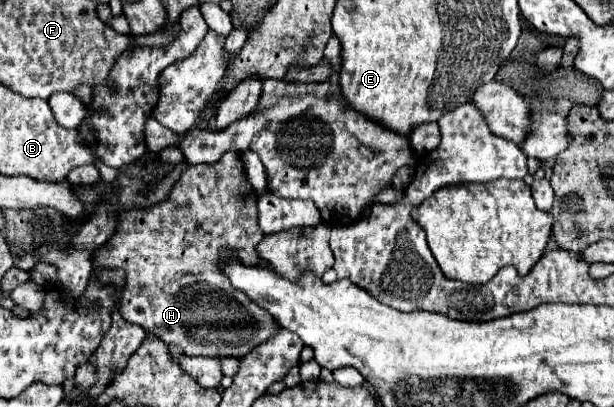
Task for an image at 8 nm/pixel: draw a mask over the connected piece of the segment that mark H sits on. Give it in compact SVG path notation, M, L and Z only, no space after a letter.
M225 152L215 164L195 164L189 166L181 180L173 186L169 200L153 206L153 208L133 208L125 210L117 218L117 228L111 238L93 252L91 264L93 272L97 270L125 270L125 284L121 292L117 292L117 310L119 314L143 326L147 332L155 334L169 346L177 346L183 354L191 356L235 356L241 358L257 342L265 342L277 332L277 324L271 314L253 304L245 294L235 290L231 282L217 270L217 262L221 258L241 258L245 264L257 264L257 244L265 238L257 220L257 190L249 184L245 176L245 168L241 162L241 154Z

